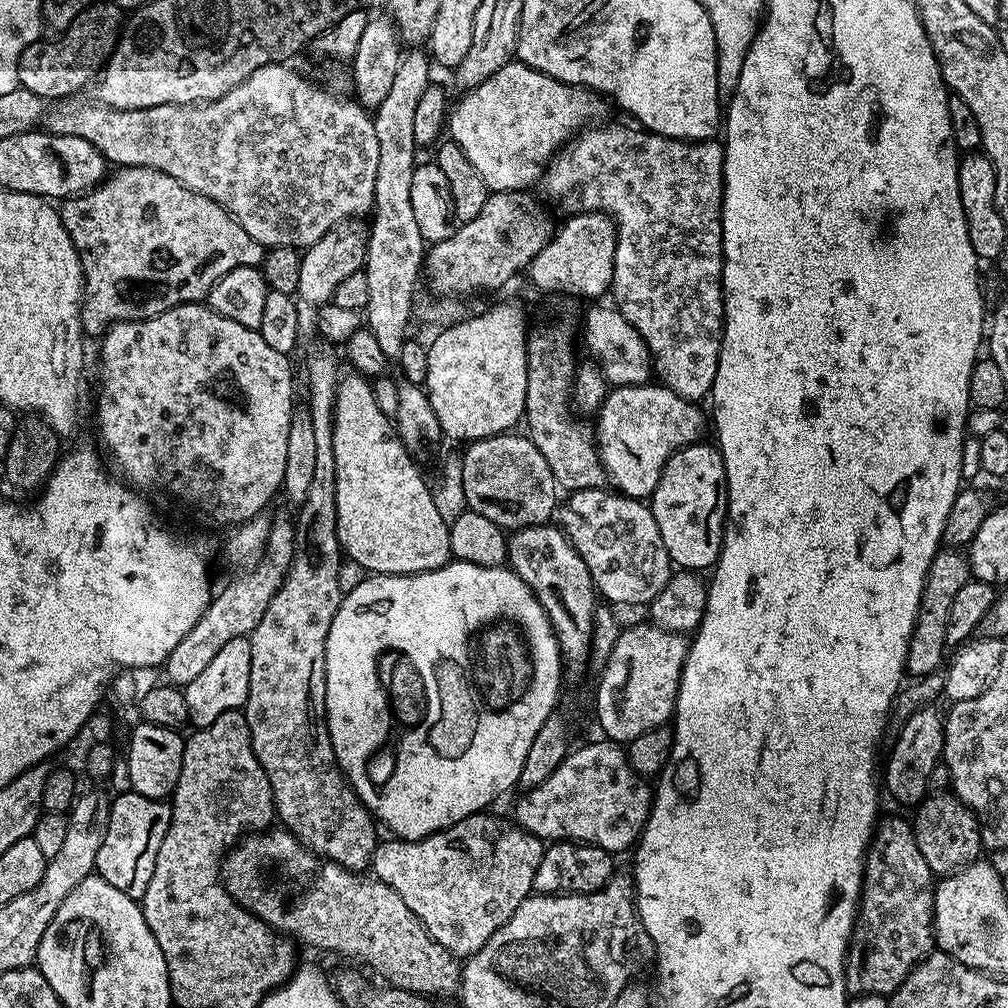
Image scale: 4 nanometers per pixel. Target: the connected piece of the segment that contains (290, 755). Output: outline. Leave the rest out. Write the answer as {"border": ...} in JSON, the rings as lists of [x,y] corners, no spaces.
{"border":[[[321,345],[316,347],[306,360],[309,400],[308,404],[306,404],[306,410],[311,414],[314,422],[314,442],[318,449],[318,462],[314,465],[314,478],[310,482],[310,490],[306,490],[306,498],[298,505],[300,517],[295,517],[294,520],[296,526],[296,549],[294,550],[292,565],[278,590],[278,594],[274,594],[274,598],[270,598],[270,606],[266,606],[266,614],[262,614],[262,622],[258,622],[258,626],[252,631],[250,637],[252,641],[252,649],[250,650],[250,690],[242,711],[250,730],[252,749],[266,774],[266,778],[270,781],[270,790],[276,803],[276,815],[279,823],[287,831],[294,833],[317,856],[332,860],[336,864],[341,864],[342,867],[348,868],[352,872],[363,873],[371,865],[372,855],[378,843],[378,835],[376,836],[377,825],[374,823],[372,813],[365,808],[364,803],[356,795],[356,789],[348,783],[344,773],[340,770],[340,764],[336,761],[336,755],[334,754],[334,746],[330,742],[328,715],[326,714],[326,638],[330,634],[334,614],[338,614],[342,599],[342,588],[340,592],[340,560],[342,561],[342,553],[340,543],[336,537],[336,467],[334,466],[334,446],[332,445],[332,434],[334,432],[332,418],[336,410],[337,386],[340,381],[340,373],[338,374],[338,362],[333,354],[335,351],[329,345]]]}

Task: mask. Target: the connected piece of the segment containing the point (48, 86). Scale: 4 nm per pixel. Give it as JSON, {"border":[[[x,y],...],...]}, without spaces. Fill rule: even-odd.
{"border":[[[93,2],[89,8],[82,10],[82,14],[78,14],[78,18],[74,18],[65,32],[55,38],[41,38],[24,51],[18,62],[20,87],[43,96],[48,102],[82,91],[88,83],[89,87],[97,79],[98,73],[107,64],[121,32],[121,8],[115,2]]]}

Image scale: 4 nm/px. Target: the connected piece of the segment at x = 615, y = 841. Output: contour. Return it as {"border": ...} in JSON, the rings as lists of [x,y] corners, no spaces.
{"border":[[[603,743],[573,747],[562,766],[558,766],[542,786],[527,789],[516,808],[515,823],[545,842],[574,840],[577,844],[597,844],[613,854],[624,852],[628,847],[629,851],[639,841],[640,832],[648,821],[654,792],[649,781],[630,766],[625,749],[619,743]]]}

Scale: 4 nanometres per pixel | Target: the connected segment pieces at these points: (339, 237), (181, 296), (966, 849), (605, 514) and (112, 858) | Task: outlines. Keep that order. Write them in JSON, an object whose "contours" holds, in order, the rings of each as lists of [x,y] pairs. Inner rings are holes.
{"contours":[[[[348,222],[341,223],[339,226],[331,228],[328,233],[326,233],[322,238],[318,238],[318,242],[314,242],[314,246],[310,246],[309,248],[303,249],[302,252],[302,274],[298,274],[298,290],[295,295],[298,297],[296,300],[296,309],[298,310],[298,330],[300,331],[300,340],[306,342],[306,340],[310,339],[313,335],[314,337],[317,335],[317,326],[316,326],[316,311],[319,310],[323,304],[329,303],[332,299],[332,295],[334,294],[334,290],[338,290],[339,284],[343,282],[346,278],[350,278],[350,274],[354,274],[355,272],[361,271],[364,266],[364,254],[366,251],[366,236],[362,231],[359,232],[356,228],[351,228],[353,225]]],[[[117,167],[99,186],[91,188],[88,192],[81,192],[78,196],[65,199],[59,205],[58,211],[62,222],[66,226],[66,230],[70,234],[70,238],[74,242],[74,246],[80,251],[80,263],[84,265],[84,299],[80,309],[80,319],[85,333],[97,332],[97,334],[103,334],[112,325],[118,323],[119,320],[130,320],[133,317],[138,320],[147,320],[148,317],[162,314],[179,304],[194,304],[203,301],[207,297],[209,290],[223,276],[230,274],[230,270],[254,268],[264,263],[264,254],[266,251],[264,245],[259,244],[254,238],[250,238],[250,234],[246,234],[246,230],[242,230],[239,222],[221,204],[214,202],[210,198],[206,198],[202,194],[198,194],[194,190],[190,190],[182,182],[170,178],[170,174],[162,174],[153,168]],[[136,283],[144,284],[145,292],[144,297],[137,302],[135,308],[128,299],[131,298],[132,287]]],[[[955,794],[929,795],[920,801],[915,812],[916,820],[913,819],[911,825],[918,842],[918,850],[922,850],[922,858],[926,858],[926,866],[930,866],[933,874],[956,872],[979,857],[976,855],[982,852],[982,825]]],[[[587,488],[571,493],[569,500],[559,505],[559,527],[567,536],[569,543],[586,564],[586,570],[592,575],[593,585],[601,597],[604,596],[609,605],[641,604],[647,606],[666,586],[670,575],[670,561],[662,546],[662,534],[658,534],[658,522],[654,522],[654,514],[647,503],[630,496],[621,496],[615,490],[603,488]]],[[[125,790],[117,800],[111,801],[108,810],[106,836],[99,846],[98,857],[95,858],[95,873],[99,874],[108,884],[114,886],[130,899],[143,901],[144,891],[150,882],[150,874],[154,874],[154,864],[157,862],[158,849],[165,838],[166,830],[170,826],[172,805],[167,801],[148,799],[142,794]]]]}

